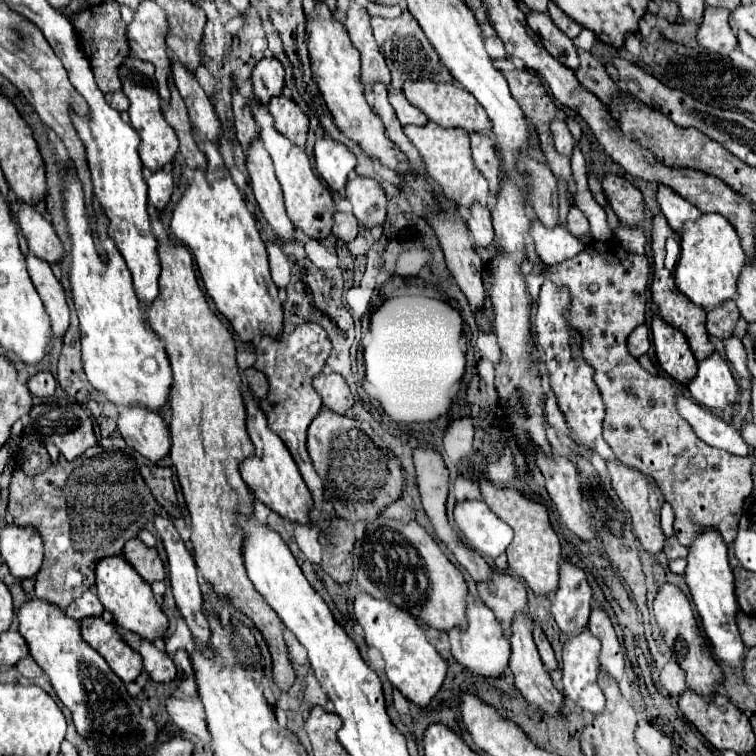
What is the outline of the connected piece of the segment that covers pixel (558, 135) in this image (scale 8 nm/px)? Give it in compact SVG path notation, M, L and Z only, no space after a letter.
M554 119L554 121L552 121L552 127L550 127L550 133L552 133L552 139L554 139L554 149L560 151L560 155L572 157L572 151L574 151L576 139L574 139L572 133L568 131L566 123Z

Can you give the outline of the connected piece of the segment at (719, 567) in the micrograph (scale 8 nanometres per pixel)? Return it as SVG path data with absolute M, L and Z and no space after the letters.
M704 527L698 533L698 539L694 545L688 547L688 557L686 557L686 573L684 579L688 583L692 601L696 605L696 611L704 623L704 631L712 643L714 655L718 661L724 661L738 673L744 673L742 665L742 655L744 655L744 643L740 639L738 627L736 627L736 611L738 611L738 601L734 595L734 575L728 565L726 557L726 543L720 537L720 533L714 527Z

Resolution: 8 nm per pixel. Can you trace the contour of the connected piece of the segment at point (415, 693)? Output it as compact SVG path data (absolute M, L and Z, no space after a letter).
M360 593L356 597L354 617L364 629L368 647L380 651L386 663L386 677L390 679L390 683L412 703L416 703L418 707L426 707L440 689L448 667L446 661L438 655L436 647L426 639L422 623L404 609L398 609L388 601L374 599L368 593Z

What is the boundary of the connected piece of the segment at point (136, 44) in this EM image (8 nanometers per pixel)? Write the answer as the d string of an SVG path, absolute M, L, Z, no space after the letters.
M154 1L140 3L138 11L134 13L134 21L128 25L128 41L130 41L130 55L148 61L156 67L156 81L158 81L158 95L164 103L170 101L168 77L170 77L170 55L166 51L166 33L168 33L168 19L162 7Z

